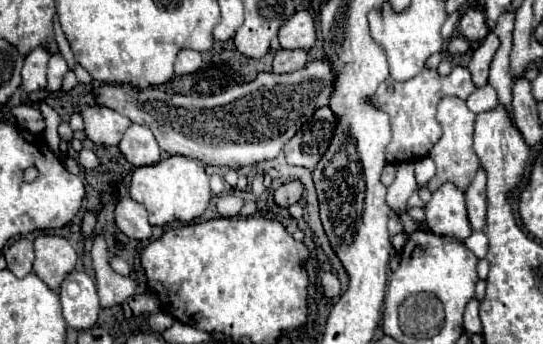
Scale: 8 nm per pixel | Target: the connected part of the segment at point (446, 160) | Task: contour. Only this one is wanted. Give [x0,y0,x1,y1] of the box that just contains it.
[428,97,480,193]

